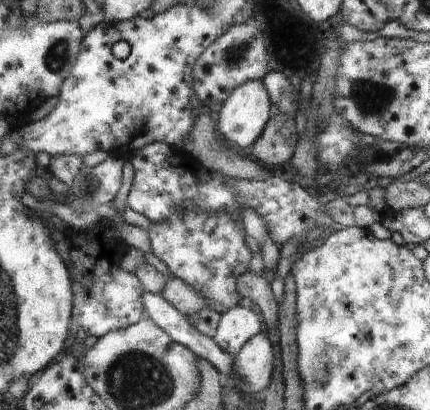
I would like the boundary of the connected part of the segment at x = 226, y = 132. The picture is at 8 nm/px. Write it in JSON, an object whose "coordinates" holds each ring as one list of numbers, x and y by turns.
{"coordinates":[[263,79,247,80,243,85,239,85,231,91,231,95,225,99,221,109,217,112,216,126,220,138,231,145,237,145,237,147,249,147,264,133,265,126,268,125,270,97]]}

